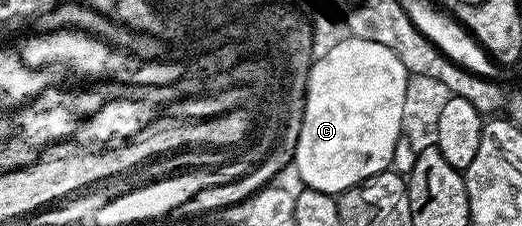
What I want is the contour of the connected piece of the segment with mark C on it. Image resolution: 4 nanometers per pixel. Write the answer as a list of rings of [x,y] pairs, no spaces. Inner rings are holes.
[[[353,35],[350,40],[333,47],[328,54],[315,59],[307,78],[303,124],[292,163],[305,187],[337,194],[366,184],[391,167],[390,159],[398,148],[398,139],[402,140],[404,136],[401,119],[407,79],[404,62],[400,62],[394,48],[383,41],[370,41]]]

